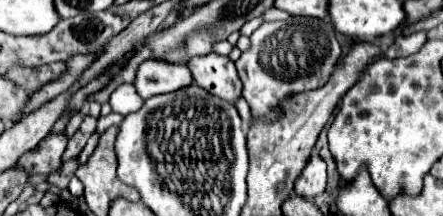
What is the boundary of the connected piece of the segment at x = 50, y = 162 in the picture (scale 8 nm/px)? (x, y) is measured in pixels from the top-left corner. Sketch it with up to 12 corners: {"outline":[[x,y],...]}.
{"outline":[[78,109],[64,115],[16,167],[48,175],[62,165],[64,129]]}

